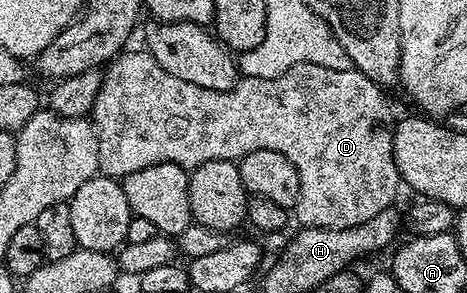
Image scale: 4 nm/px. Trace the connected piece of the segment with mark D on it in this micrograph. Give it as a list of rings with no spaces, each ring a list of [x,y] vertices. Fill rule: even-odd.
[[[120,52],[114,61],[110,62],[102,70],[103,82],[95,96],[95,102],[89,114],[90,120],[95,126],[95,135],[99,139],[99,173],[104,177],[122,179],[133,171],[141,171],[141,167],[149,167],[157,163],[177,163],[185,170],[192,170],[206,161],[234,161],[249,155],[249,151],[281,151],[293,167],[297,167],[301,179],[301,195],[299,204],[293,210],[293,217],[300,222],[300,226],[309,228],[347,228],[356,227],[373,219],[373,215],[380,214],[385,208],[396,204],[399,189],[401,190],[401,178],[397,171],[397,163],[393,155],[393,139],[395,138],[395,125],[391,121],[391,109],[383,98],[384,90],[375,82],[370,81],[360,69],[330,69],[329,67],[317,67],[317,63],[301,63],[295,65],[289,71],[285,71],[280,77],[273,79],[257,79],[256,77],[243,77],[235,82],[235,86],[229,91],[209,91],[205,87],[197,87],[197,83],[185,83],[185,79],[177,79],[169,75],[153,59],[150,53]]]

